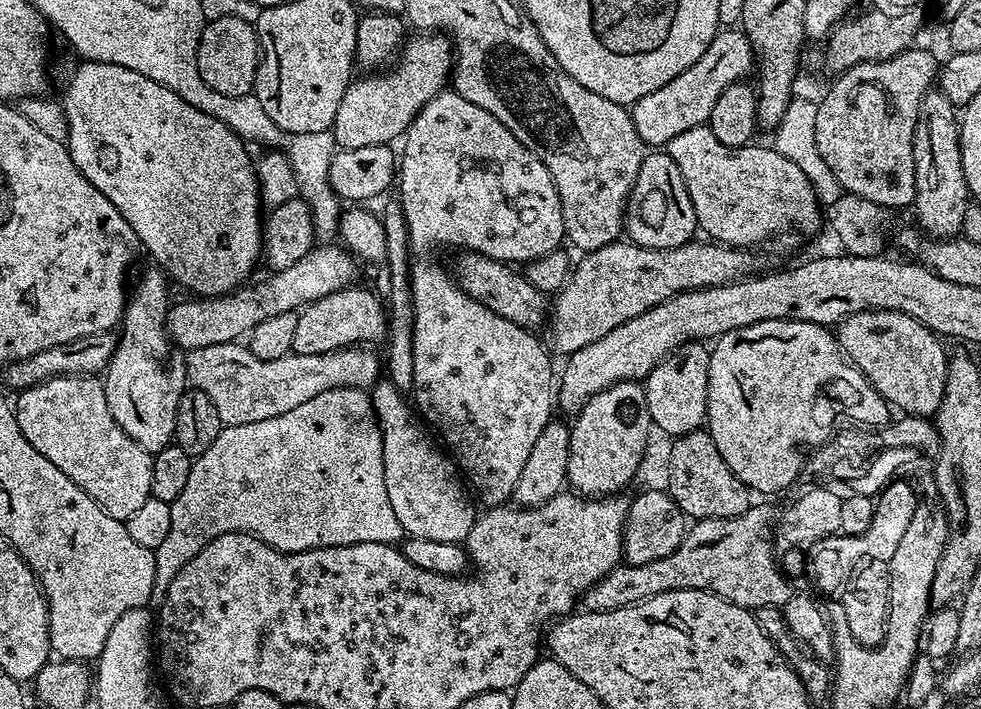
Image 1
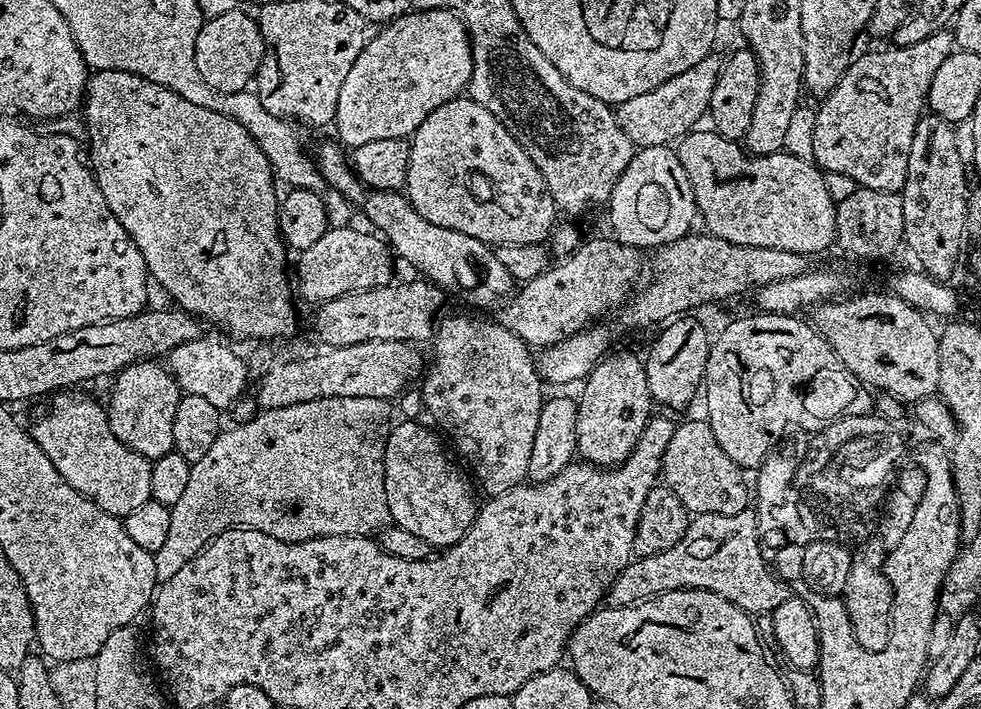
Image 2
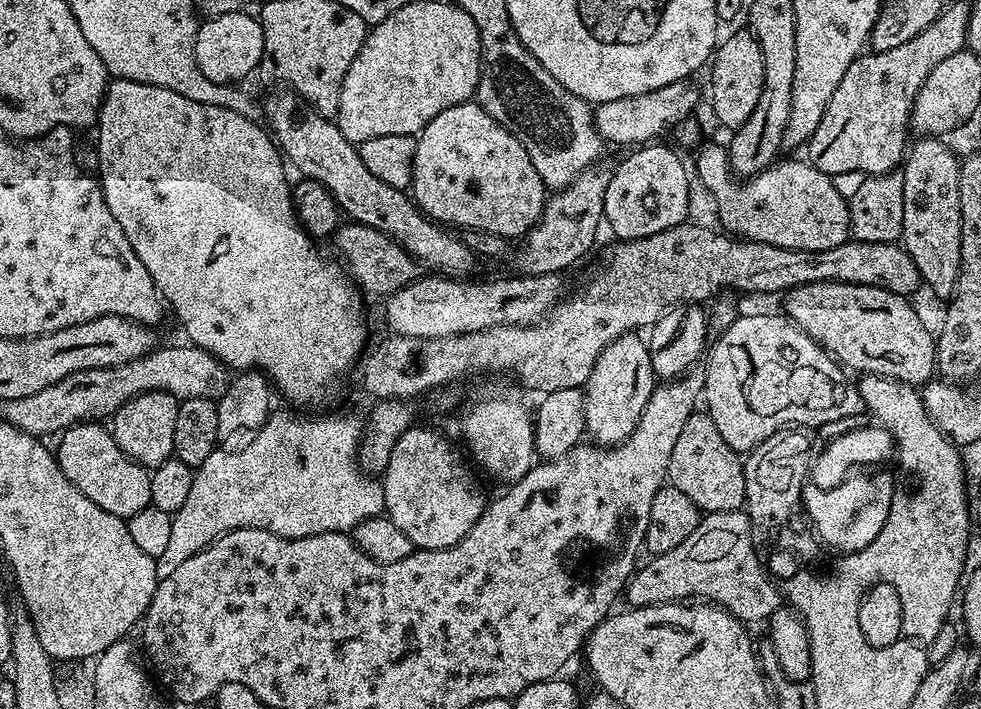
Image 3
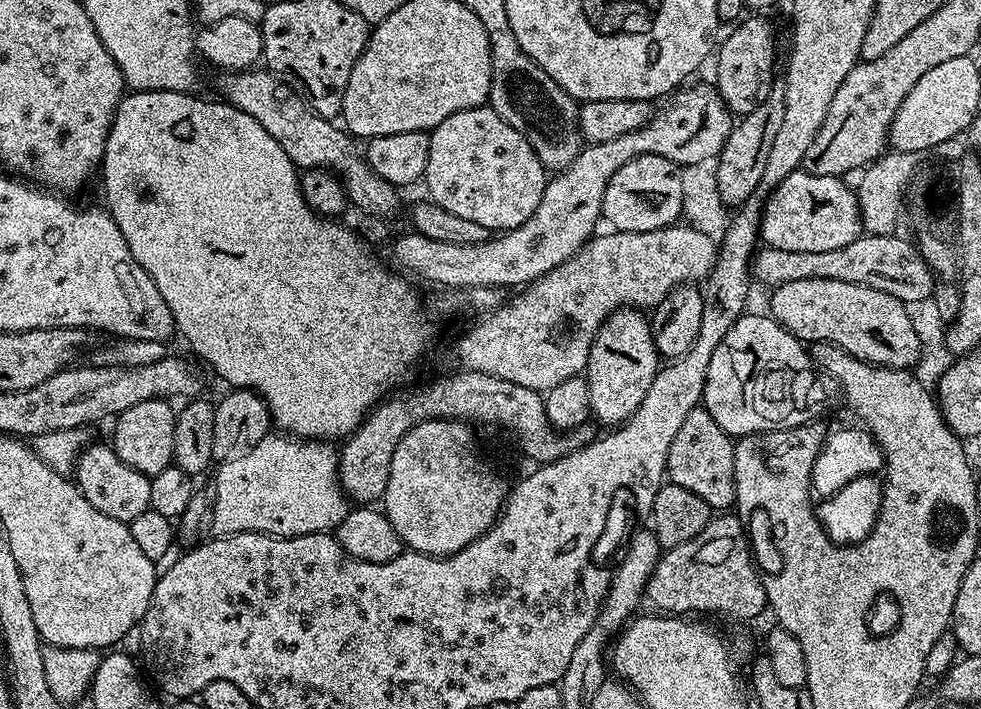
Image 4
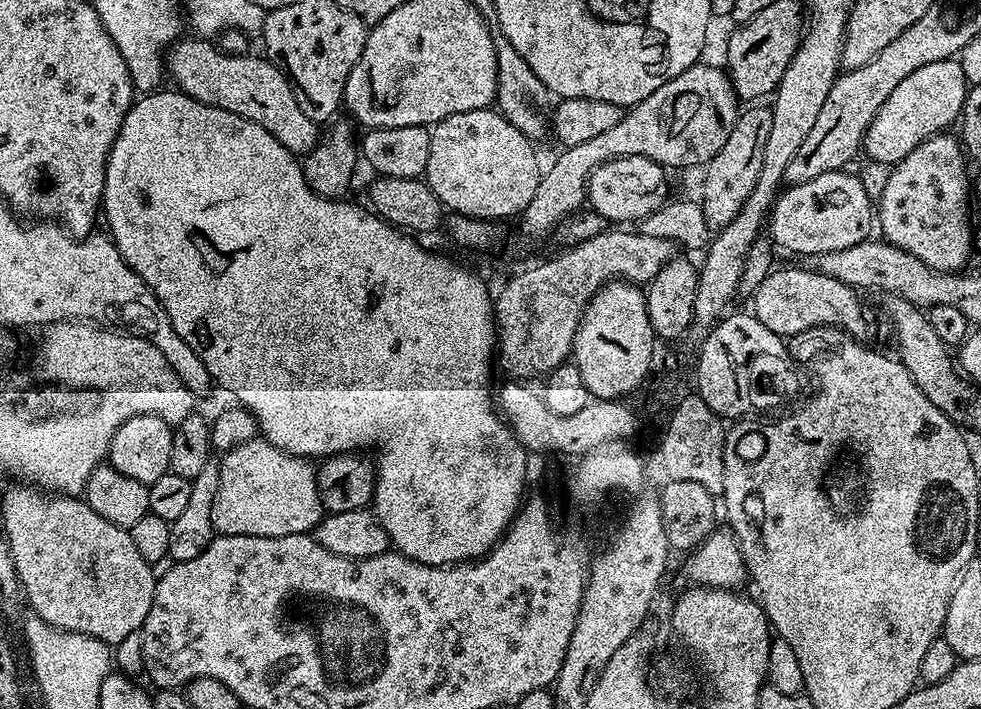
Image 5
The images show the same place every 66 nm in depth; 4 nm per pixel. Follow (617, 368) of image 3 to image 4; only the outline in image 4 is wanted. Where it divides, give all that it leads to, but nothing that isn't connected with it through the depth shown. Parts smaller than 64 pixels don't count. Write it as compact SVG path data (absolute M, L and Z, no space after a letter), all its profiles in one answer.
M631 306L617 308L598 330L588 354L586 379L590 386L592 416L608 426L619 426L638 410L658 367L652 325L643 311Z

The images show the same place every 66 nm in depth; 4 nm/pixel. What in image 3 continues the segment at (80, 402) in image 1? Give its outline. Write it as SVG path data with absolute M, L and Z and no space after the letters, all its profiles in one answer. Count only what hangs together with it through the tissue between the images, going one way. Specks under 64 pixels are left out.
M85 422L65 428L59 440L60 445L55 445L54 455L62 474L66 474L66 478L70 478L70 482L78 486L94 506L102 506L102 510L110 514L127 518L151 505L149 469L131 460L121 450L103 423Z

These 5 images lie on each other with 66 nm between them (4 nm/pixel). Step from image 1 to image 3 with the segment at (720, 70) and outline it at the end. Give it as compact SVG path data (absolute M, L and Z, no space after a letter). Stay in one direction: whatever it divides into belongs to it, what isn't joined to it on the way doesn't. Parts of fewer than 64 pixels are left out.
M691 79L670 82L670 86L662 86L646 94L634 94L630 98L618 98L614 102L595 105L594 123L598 134L609 145L643 146L659 141L663 132L671 133L677 124L683 124L693 115L700 92L692 83Z

